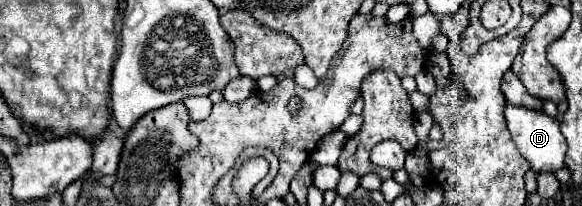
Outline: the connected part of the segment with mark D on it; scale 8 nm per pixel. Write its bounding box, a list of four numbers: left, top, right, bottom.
[504,105,566,173]

